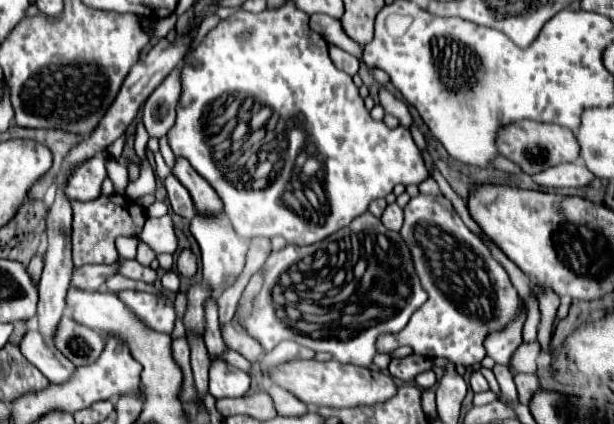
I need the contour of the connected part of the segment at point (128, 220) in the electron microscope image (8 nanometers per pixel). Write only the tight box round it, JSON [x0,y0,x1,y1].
[72,196,146,266]

